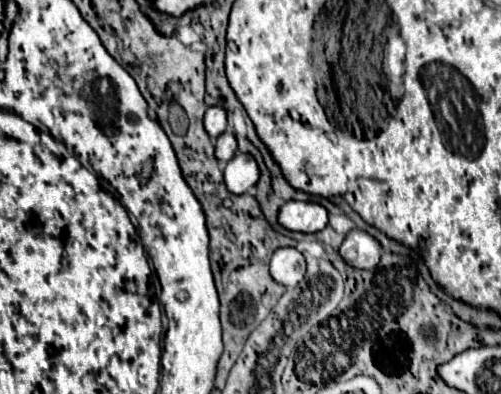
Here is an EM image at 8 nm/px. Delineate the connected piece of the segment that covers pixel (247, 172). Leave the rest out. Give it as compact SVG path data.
M237 153L227 163L223 175L225 175L227 189L231 193L235 193L235 195L251 191L255 187L255 183L259 181L257 163L255 163L255 159L251 155L245 155L245 153Z

